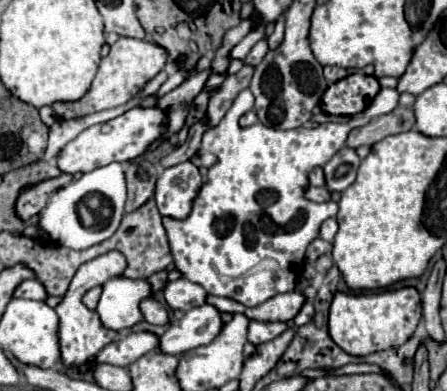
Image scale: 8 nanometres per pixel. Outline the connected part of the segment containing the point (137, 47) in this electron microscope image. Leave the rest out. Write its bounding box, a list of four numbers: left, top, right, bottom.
[53,38,167,120]

